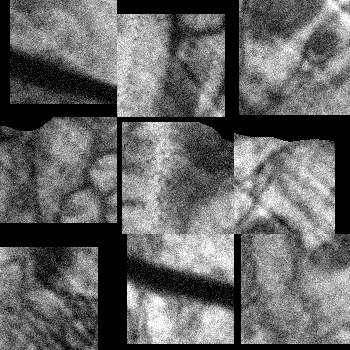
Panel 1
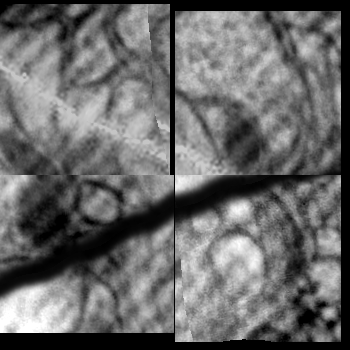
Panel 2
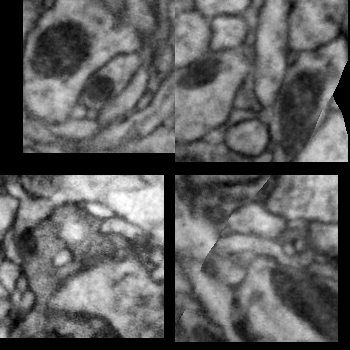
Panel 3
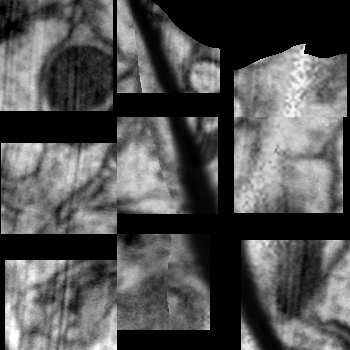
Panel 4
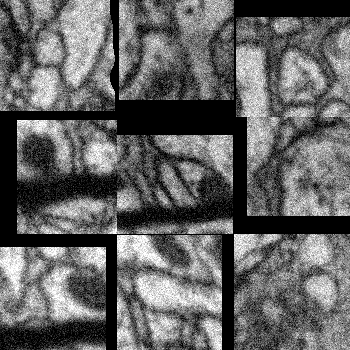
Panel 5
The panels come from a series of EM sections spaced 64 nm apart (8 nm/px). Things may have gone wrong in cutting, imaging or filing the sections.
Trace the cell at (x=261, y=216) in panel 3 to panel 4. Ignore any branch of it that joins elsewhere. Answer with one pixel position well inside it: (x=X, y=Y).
(x=300, y=338)

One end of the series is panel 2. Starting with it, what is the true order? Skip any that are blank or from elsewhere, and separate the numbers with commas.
2, 5, 3, 1, 4

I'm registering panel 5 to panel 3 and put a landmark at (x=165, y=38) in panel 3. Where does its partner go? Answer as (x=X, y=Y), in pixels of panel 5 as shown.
(x=151, y=149)

